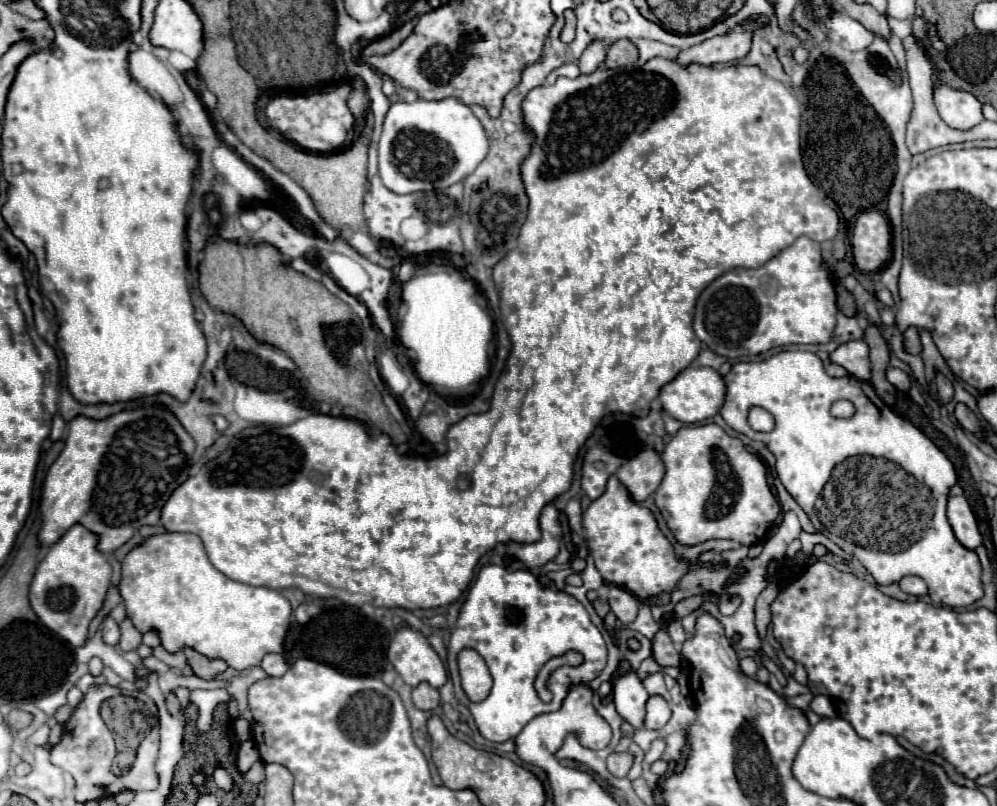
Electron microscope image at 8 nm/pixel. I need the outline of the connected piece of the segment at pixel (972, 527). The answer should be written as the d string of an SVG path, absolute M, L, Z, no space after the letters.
M953 496L947 504L947 518L955 532L959 544L969 550L977 550L981 546L981 534L977 528L977 520L965 500L965 496Z

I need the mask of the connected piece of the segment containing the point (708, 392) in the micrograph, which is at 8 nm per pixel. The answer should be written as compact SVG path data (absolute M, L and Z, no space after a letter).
M703 366L685 368L669 384L665 384L661 388L661 394L659 394L663 410L669 412L675 420L679 420L683 424L701 422L705 418L715 416L719 412L719 408L723 406L723 398L725 398L725 382L723 382L723 378L719 376L717 370L703 368Z

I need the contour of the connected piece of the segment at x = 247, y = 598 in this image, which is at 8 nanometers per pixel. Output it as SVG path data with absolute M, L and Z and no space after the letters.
M165 532L147 538L143 546L131 550L123 560L119 592L127 606L127 616L133 620L137 630L139 632L147 632L151 628L159 630L161 644L169 652L177 652L185 646L191 646L197 652L205 654L207 658L225 660L227 666L235 670L259 666L265 654L283 652L283 638L289 628L291 616L289 600L277 590L247 586L221 574L209 562L203 542L195 534Z

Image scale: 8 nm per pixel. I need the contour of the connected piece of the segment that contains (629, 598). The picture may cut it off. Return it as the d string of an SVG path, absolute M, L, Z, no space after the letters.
M609 586L609 606L611 606L611 612L623 624L631 624L637 618L637 612L639 612L637 598L631 592L617 588L617 586Z

